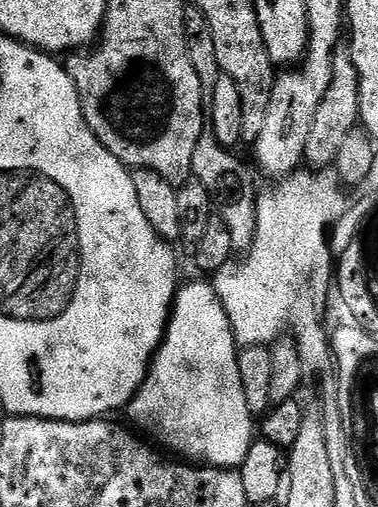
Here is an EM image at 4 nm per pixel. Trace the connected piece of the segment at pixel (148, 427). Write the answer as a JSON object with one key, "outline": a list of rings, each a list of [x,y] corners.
{"outline":[[[204,281],[181,284],[172,303],[172,316],[168,318],[164,342],[152,358],[152,366],[148,368],[142,387],[126,406],[126,414],[133,421],[131,424],[141,434],[149,433],[144,435],[153,442],[161,441],[165,450],[173,449],[168,451],[189,462],[214,469],[239,470],[254,440],[254,414],[246,401],[246,391],[242,391],[242,377],[238,375],[239,358],[236,336],[230,327],[226,307],[222,307],[222,299],[218,299],[215,284],[208,282],[207,285]]]}

